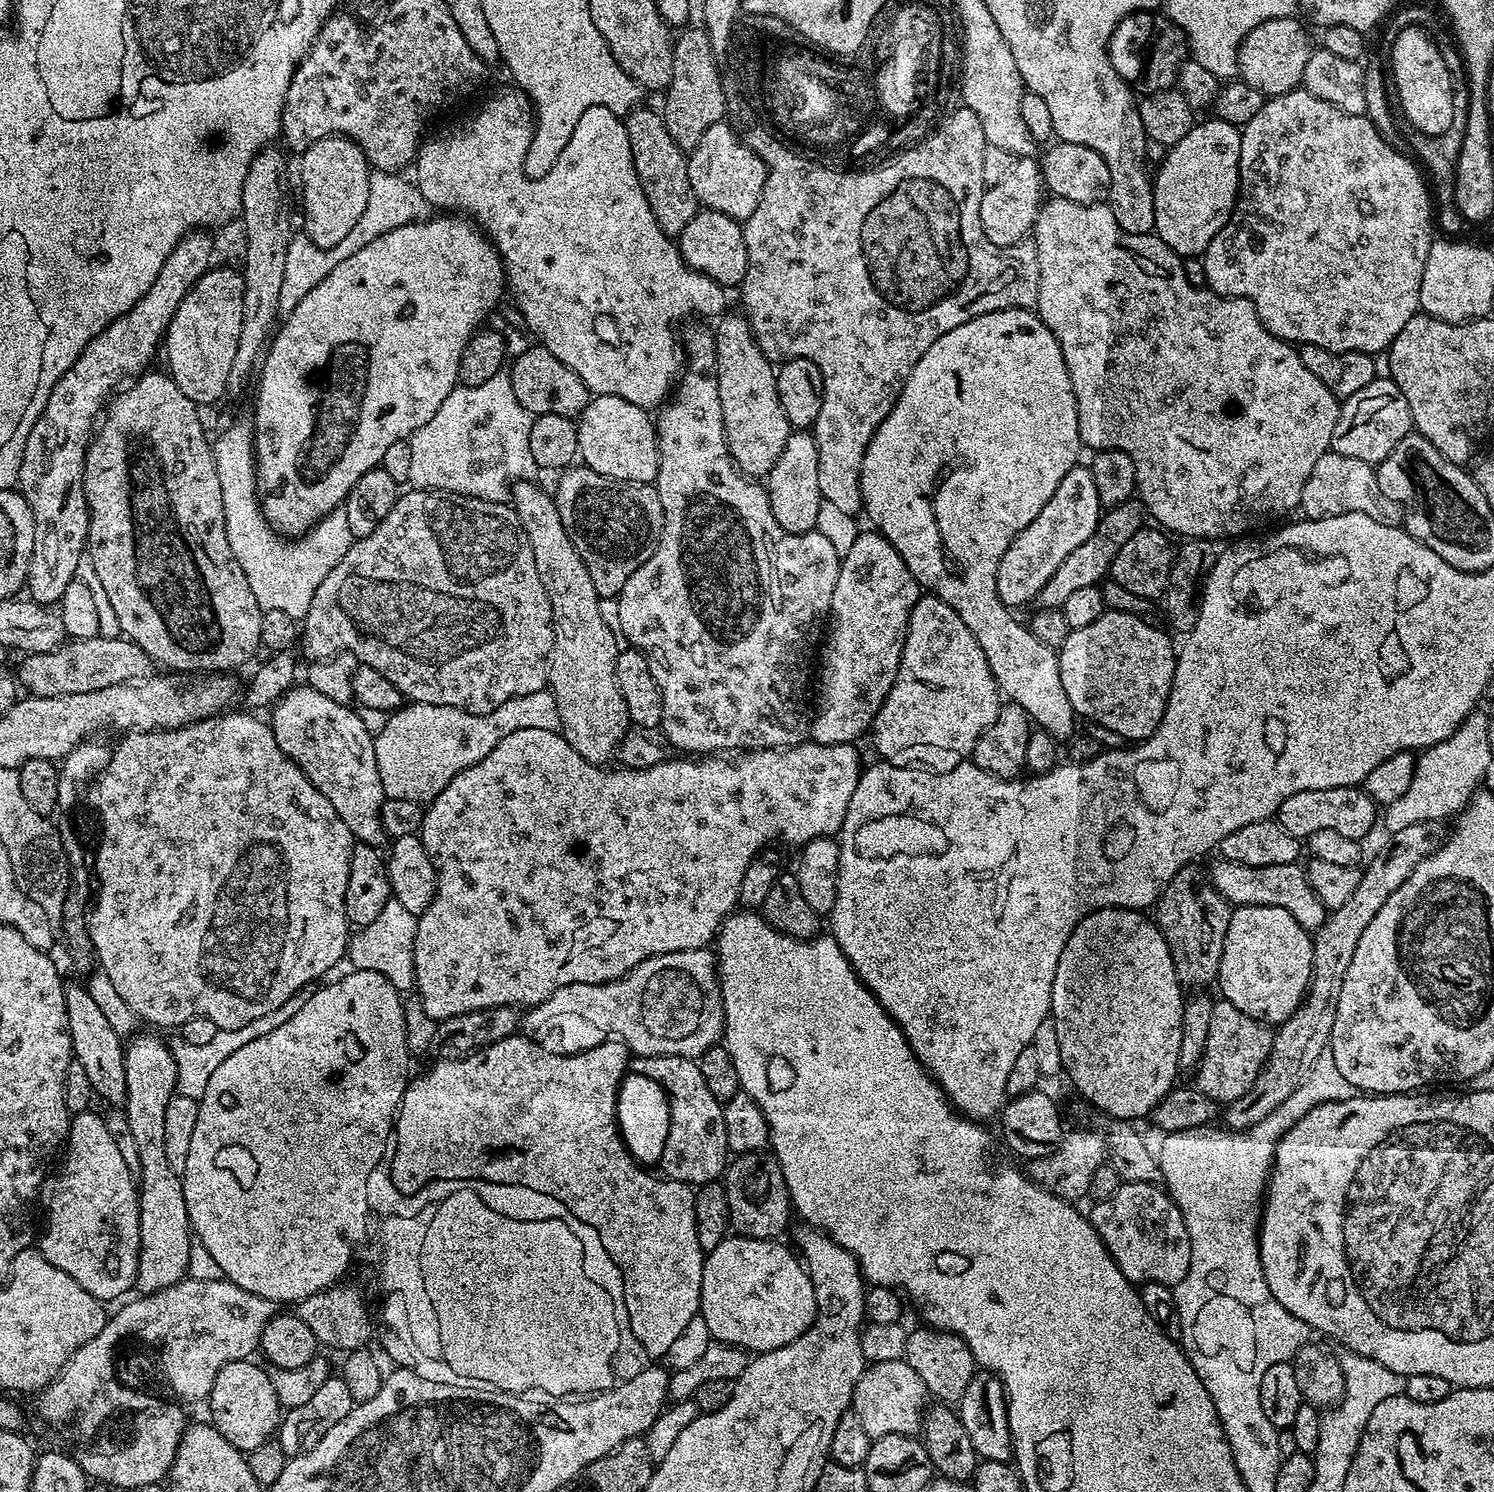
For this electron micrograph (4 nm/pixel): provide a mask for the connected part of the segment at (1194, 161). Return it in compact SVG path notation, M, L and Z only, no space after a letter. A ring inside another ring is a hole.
M1207 118L1193 123L1178 143L1167 149L1154 172L1155 235L1181 258L1199 257L1226 226L1240 195L1240 133L1237 125Z

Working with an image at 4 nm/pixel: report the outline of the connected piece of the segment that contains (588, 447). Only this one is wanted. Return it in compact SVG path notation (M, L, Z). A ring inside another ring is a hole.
M593 395L576 420L579 459L583 467L606 478L635 484L653 483L658 474L656 425L649 409L634 406L626 398Z

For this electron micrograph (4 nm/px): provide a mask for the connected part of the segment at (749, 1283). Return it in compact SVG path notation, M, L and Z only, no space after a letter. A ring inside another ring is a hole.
M729 1234L704 1258L699 1319L704 1319L713 1341L733 1344L752 1354L773 1352L798 1338L816 1321L816 1295L801 1257L779 1239L755 1240L749 1236Z

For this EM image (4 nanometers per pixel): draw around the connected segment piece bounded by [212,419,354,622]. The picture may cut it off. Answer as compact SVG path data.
M236 420L217 440L215 437L212 457L218 470L218 486L222 486L226 539L230 541L230 550L234 550L234 558L238 558L238 566L242 566L242 574L246 574L246 582L250 582L250 590L254 590L254 598L258 598L258 606L265 612L282 610L297 622L303 621L304 615L310 610L310 602L314 602L314 590L322 586L322 578L326 578L326 574L330 574L330 570L334 570L334 566L342 562L346 550L350 550L352 545L354 538L350 534L350 522L346 522L343 507L335 508L333 512L326 514L304 533L299 542L285 542L272 531L268 521L264 519L258 496L256 500L258 473L254 463L253 421Z

